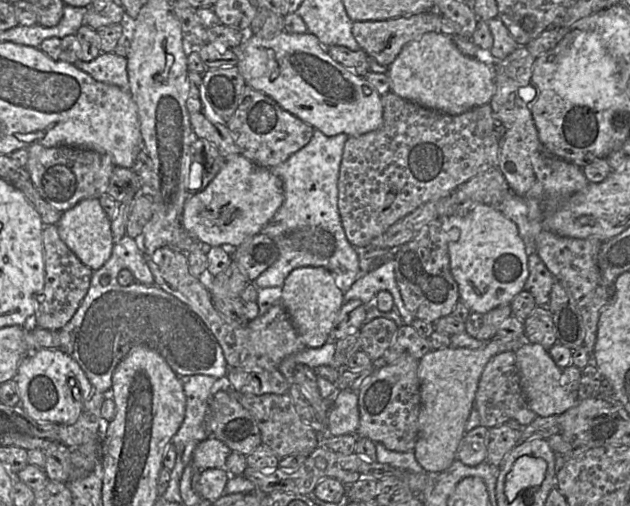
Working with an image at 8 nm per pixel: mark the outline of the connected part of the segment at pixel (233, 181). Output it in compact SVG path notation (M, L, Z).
M240 153L229 154L209 184L188 197L181 215L181 225L206 246L236 248L262 230L283 200L282 181L270 168L257 165Z

